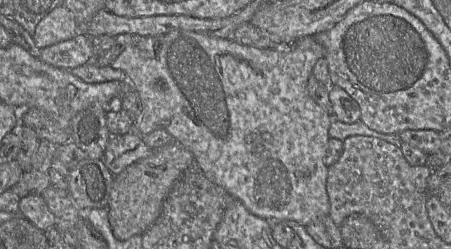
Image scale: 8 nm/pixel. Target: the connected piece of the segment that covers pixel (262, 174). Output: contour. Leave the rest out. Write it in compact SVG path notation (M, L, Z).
M176 29L159 38L155 57L143 57L133 38L132 42L111 63L110 67L124 71L130 87L134 88L141 98L143 110L138 120L135 121L132 132L144 136L155 129L167 130L177 143L193 153L197 169L210 181L221 186L232 196L240 200L249 212L265 218L272 224L294 220L306 226L316 218L327 216L330 213L330 202L326 189L328 166L325 164L325 155L330 138L329 128L332 118L335 117L318 105L308 93L309 78L313 74L317 61L322 56L324 56L324 49L314 36L300 38L282 48L258 49L241 45L227 38Z

